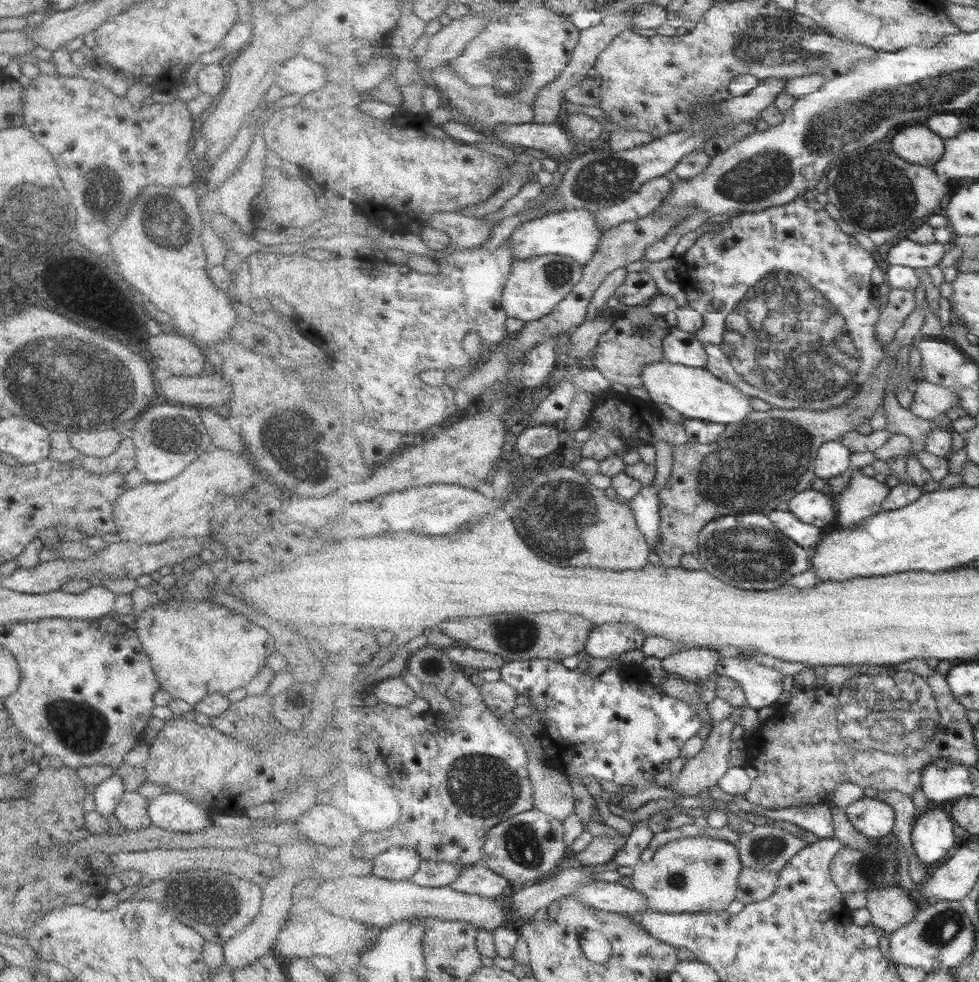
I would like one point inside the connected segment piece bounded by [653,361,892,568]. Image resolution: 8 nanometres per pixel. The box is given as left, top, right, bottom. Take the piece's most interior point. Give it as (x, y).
(768, 459)

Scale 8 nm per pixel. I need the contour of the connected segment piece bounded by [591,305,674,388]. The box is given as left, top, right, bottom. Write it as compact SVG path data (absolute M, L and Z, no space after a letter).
M648 305L637 307L624 319L618 319L612 329L600 338L600 348L596 350L591 366L600 369L610 381L619 382L626 387L644 386L644 368L667 360L664 340L674 327L667 317L656 315Z

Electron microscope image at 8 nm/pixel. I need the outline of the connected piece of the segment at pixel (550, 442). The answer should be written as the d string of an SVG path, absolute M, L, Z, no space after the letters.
M551 424L528 426L517 439L519 457L525 455L533 459L544 458L560 448L561 426Z

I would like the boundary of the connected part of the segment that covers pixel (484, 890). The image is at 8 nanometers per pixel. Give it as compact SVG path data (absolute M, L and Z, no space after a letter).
M484 862L470 865L462 872L462 876L452 882L451 887L458 892L498 898L508 895L513 884L511 880L500 875Z

